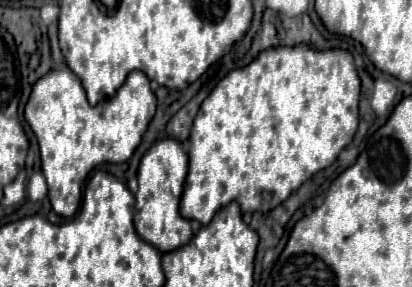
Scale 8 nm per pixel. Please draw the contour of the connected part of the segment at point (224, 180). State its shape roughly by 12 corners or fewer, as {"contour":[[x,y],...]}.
{"contour":[[270,47],[190,131],[180,213],[270,211],[358,127],[344,49]]}

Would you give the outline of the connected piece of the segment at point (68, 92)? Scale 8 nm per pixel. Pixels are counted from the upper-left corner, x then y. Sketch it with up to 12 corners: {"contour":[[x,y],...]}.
{"contour":[[70,69],[24,117],[52,209],[74,217],[102,163],[130,159],[156,113],[142,71],[92,107]]}

